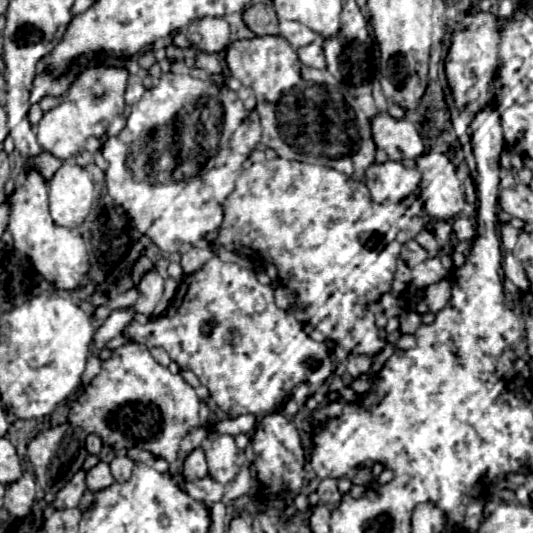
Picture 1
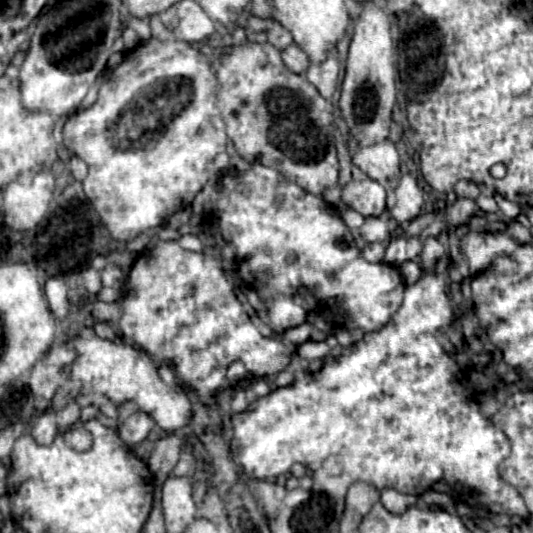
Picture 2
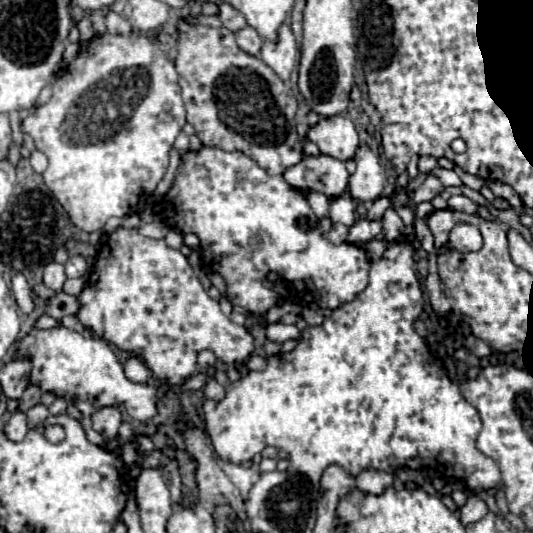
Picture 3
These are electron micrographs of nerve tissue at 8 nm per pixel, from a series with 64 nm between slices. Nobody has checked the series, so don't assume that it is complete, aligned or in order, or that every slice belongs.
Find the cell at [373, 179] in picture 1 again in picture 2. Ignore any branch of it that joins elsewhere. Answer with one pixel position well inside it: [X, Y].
[367, 197]

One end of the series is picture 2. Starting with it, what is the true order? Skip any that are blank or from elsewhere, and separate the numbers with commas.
2, 3, 1

